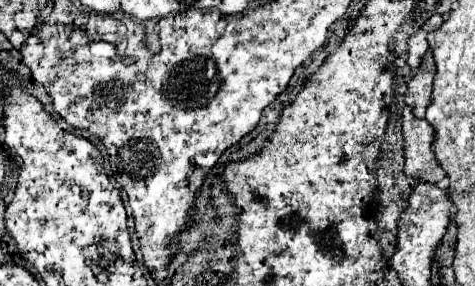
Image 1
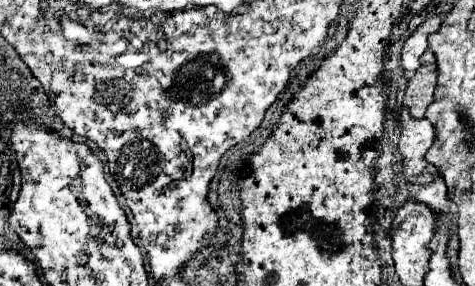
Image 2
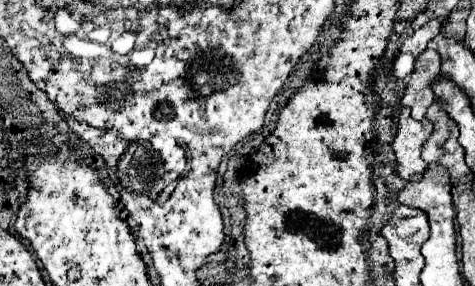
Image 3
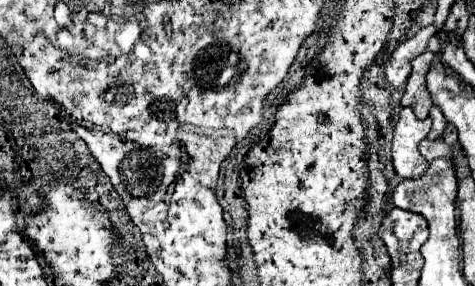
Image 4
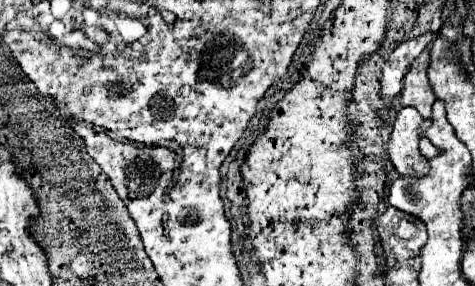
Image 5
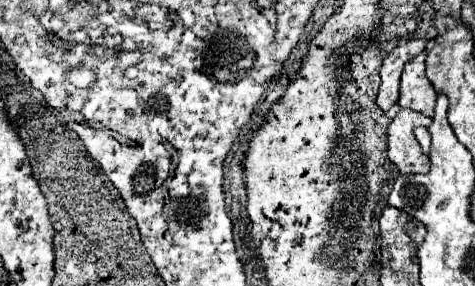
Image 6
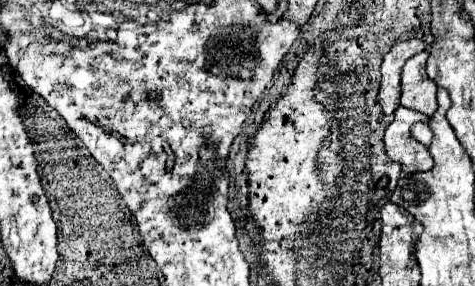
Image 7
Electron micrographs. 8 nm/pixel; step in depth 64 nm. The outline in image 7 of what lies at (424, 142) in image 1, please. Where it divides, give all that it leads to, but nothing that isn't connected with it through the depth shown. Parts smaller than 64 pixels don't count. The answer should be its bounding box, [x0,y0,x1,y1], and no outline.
[384,106,432,174]

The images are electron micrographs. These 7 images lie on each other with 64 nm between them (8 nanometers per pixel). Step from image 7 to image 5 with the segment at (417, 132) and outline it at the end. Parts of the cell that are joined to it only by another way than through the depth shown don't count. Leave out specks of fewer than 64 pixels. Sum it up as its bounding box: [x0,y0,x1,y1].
[419,134,440,160]

